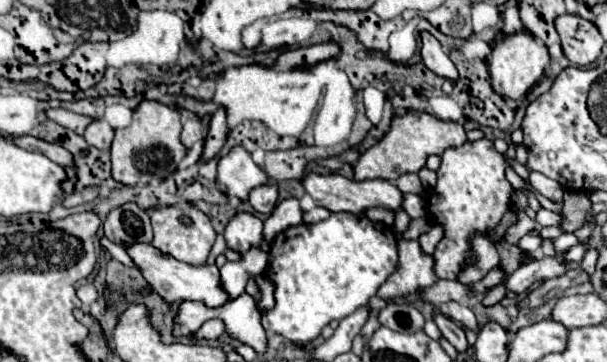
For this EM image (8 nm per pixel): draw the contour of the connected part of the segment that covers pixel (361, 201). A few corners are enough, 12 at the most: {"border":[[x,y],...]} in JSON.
{"border":[[341,174],[303,176],[303,188],[329,212],[363,214],[371,206],[397,210],[401,234],[411,218],[403,194],[387,180]]}

